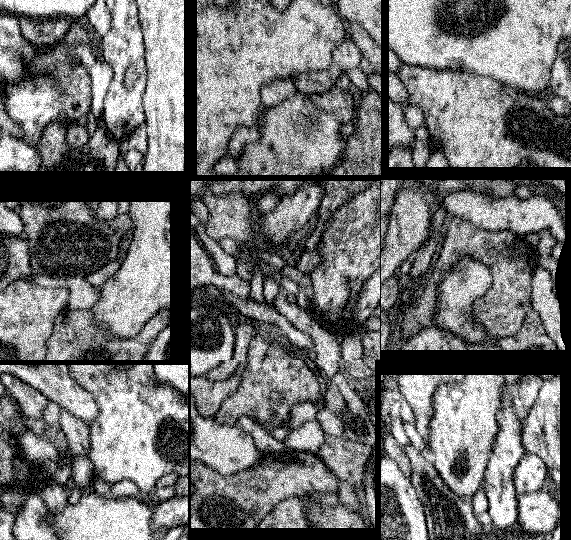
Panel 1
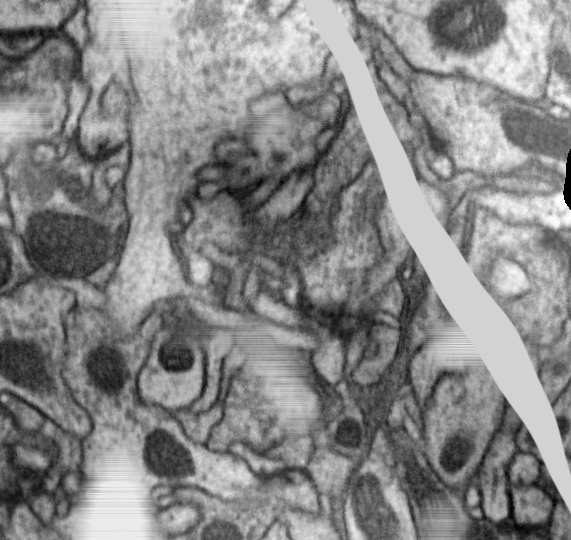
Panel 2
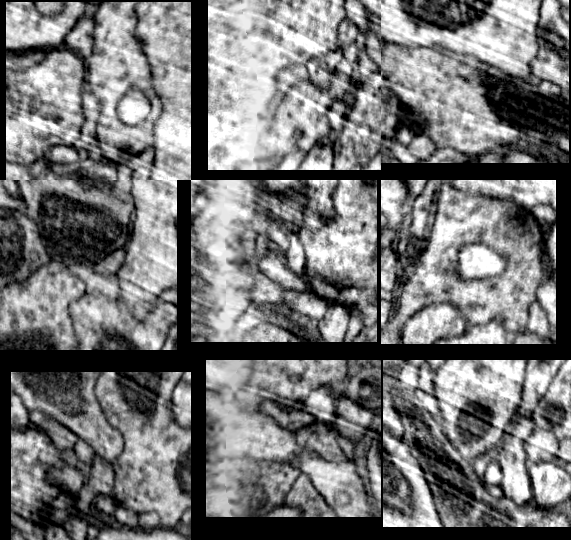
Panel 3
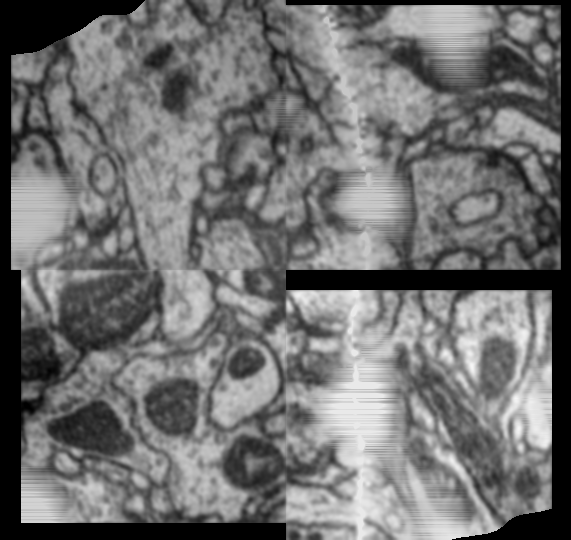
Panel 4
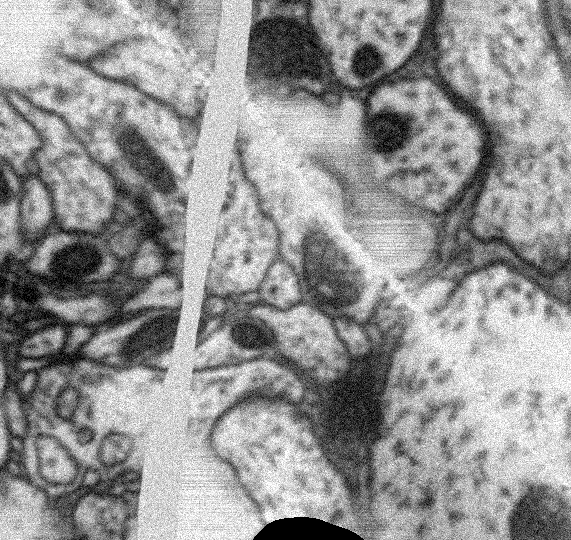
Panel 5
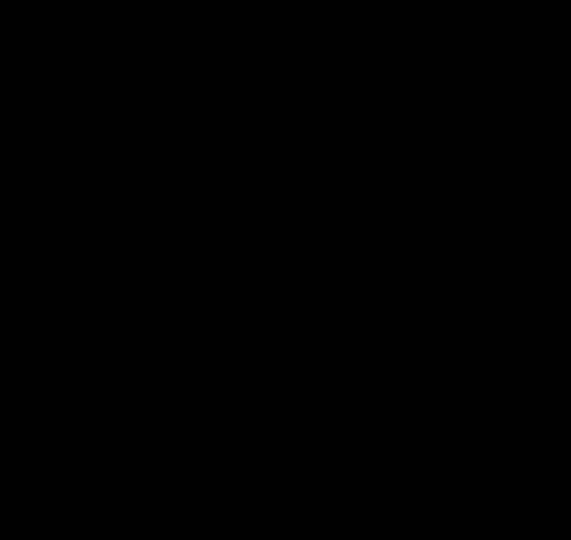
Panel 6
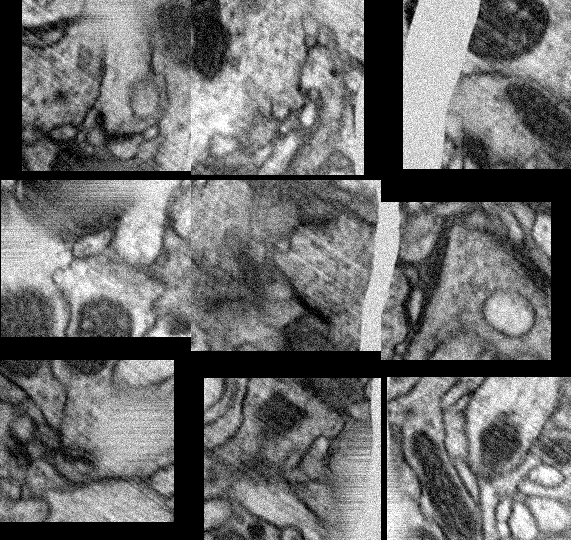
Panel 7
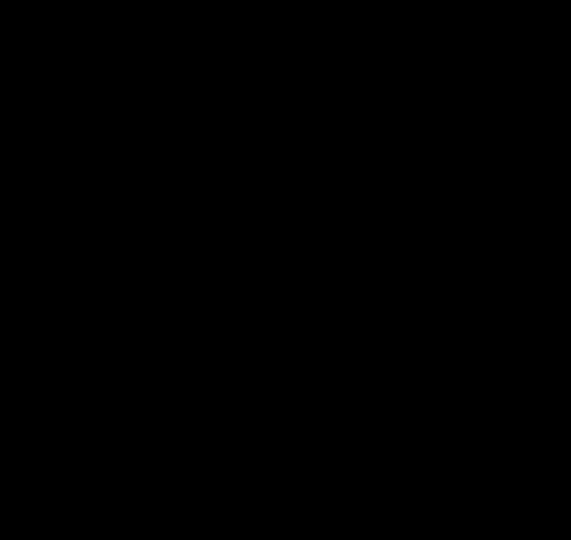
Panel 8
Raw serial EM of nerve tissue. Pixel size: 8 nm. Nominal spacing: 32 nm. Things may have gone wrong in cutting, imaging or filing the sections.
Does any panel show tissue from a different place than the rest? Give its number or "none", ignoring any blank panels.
5

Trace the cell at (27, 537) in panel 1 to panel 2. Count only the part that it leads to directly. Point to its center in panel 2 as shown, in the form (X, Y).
(26, 539)

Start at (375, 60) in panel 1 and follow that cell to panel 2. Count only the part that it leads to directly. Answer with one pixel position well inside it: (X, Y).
(392, 57)

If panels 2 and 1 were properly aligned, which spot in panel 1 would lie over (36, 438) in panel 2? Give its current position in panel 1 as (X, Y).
(44, 425)

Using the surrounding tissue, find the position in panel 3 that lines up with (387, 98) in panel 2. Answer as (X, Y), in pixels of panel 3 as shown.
(376, 78)

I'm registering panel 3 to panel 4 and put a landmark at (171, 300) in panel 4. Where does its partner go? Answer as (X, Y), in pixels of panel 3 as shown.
(138, 252)

